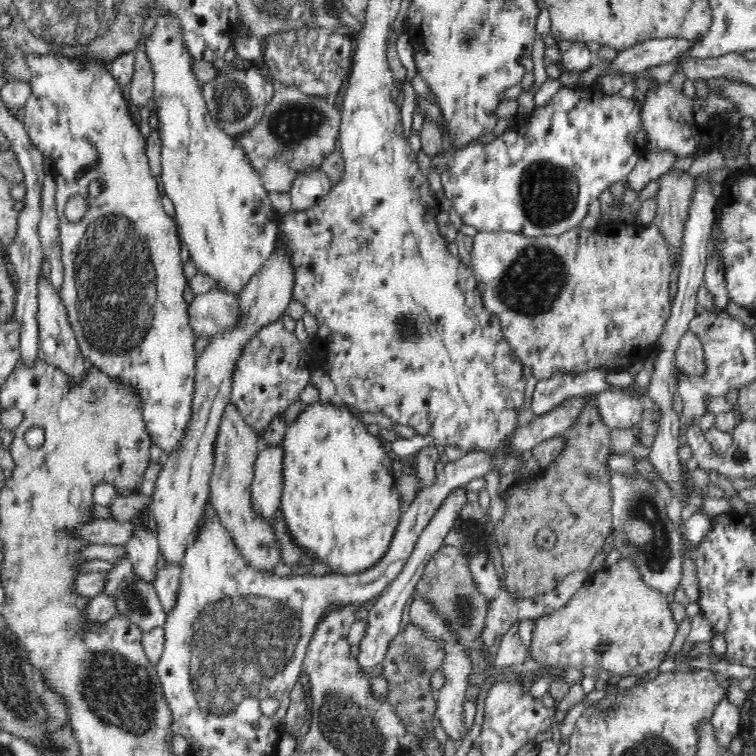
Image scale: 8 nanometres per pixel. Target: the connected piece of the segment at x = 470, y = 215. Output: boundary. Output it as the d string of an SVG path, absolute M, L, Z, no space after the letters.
M590 84L580 87L560 87L545 106L535 107L533 112L522 121L518 121L508 131L496 137L492 142L481 145L470 145L458 149L448 162L448 165L439 170L444 187L444 195L460 218L468 226L474 227L478 232L510 232L526 237L559 236L579 227L580 222L588 215L590 202L598 199L600 194L609 190L612 184L627 180L628 174L646 153L645 130L642 126L640 107L632 99L627 99L615 93L608 95L602 92L599 84Z

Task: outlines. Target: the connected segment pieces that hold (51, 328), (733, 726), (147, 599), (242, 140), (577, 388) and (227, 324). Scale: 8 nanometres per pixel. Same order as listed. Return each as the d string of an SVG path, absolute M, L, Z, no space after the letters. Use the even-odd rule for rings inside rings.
M38 274L38 356L46 364L52 364L54 368L60 368L68 373L73 380L82 380L89 363L82 356L80 345L76 340L73 328L68 321L68 312L62 305L60 290L53 287L51 282L39 278Z
M726 696L717 704L714 716L711 718L711 724L715 727L714 737L718 739L720 747L729 749L732 737L740 731L740 716L742 708L730 702Z
M126 555L117 558L113 567L104 572L108 586L103 588L102 593L116 596L116 613L125 613L143 633L162 627L166 622L166 612L161 607L155 586L134 578L132 570L134 567Z
M277 84L264 116L256 126L233 138L246 152L250 165L260 175L268 193L289 193L300 173L320 168L322 161L338 147L340 122L340 110L330 99L307 95L296 87Z
M590 369L583 373L554 375L538 381L531 402L534 416L550 412L569 396L612 391L610 383L606 383L606 374L603 369Z
M220 290L198 293L194 295L194 301L188 306L189 325L194 330L196 338L200 336L210 338L216 332L226 332L228 328L234 328L234 324L238 322L240 316L238 296Z

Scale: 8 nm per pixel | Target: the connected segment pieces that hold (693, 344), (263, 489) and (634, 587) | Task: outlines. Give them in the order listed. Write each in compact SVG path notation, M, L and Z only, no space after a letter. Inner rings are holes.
M690 330L682 335L674 352L676 368L692 376L705 375L706 363L700 339Z
M278 442L274 447L268 447L254 464L254 478L251 482L251 499L253 508L259 516L266 520L274 520L280 512L283 487L284 444Z
M620 558L613 565L604 566L604 570L596 571L562 608L544 614L536 620L531 638L530 660L548 667L607 670L612 675L624 677L640 677L651 670L657 670L665 660L678 628L666 596L642 581L640 573L629 558Z

